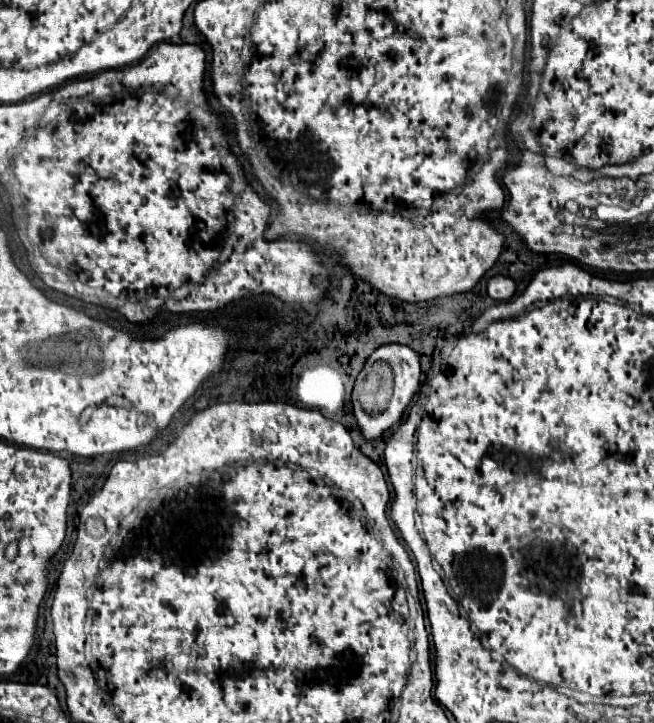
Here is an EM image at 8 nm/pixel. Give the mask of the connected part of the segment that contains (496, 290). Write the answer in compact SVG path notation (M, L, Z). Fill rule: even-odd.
M496 275L488 281L488 295L496 301L506 301L514 295L516 291L516 285L510 277L502 277L502 275Z

